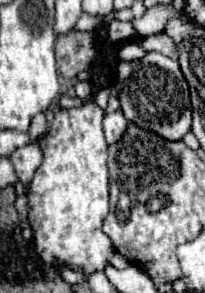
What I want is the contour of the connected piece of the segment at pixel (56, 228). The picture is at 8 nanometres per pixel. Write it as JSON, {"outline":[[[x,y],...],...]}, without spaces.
{"outline":[[[92,101],[88,105],[76,109],[60,109],[54,115],[50,131],[38,139],[44,145],[44,161],[36,171],[32,183],[28,185],[28,203],[30,213],[28,221],[34,229],[34,243],[32,247],[40,255],[40,259],[48,265],[68,265],[70,269],[82,267],[86,275],[94,271],[102,271],[110,257],[114,255],[114,247],[110,239],[102,231],[102,221],[108,215],[108,143],[104,141],[102,133],[102,117],[104,111]]]}

